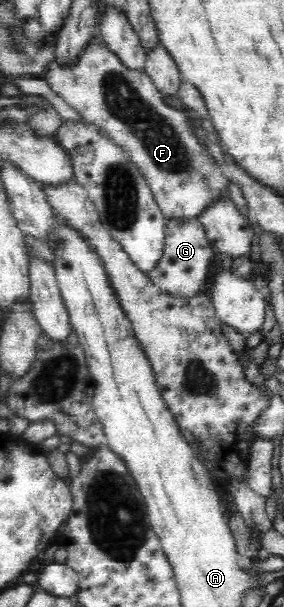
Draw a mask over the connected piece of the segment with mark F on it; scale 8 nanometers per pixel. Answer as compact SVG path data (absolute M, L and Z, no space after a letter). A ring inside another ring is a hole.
M91 36L88 46L80 52L74 66L61 64L52 58L40 78L46 80L52 91L62 97L70 108L76 110L85 122L95 124L99 130L105 132L111 142L129 155L131 162L137 165L143 178L147 180L158 208L167 220L174 217L198 219L199 214L214 203L214 200L229 199L230 182L208 149L193 134L188 113L166 104L165 96L158 91L144 69L131 70L123 66L118 56L103 42L102 36Z

